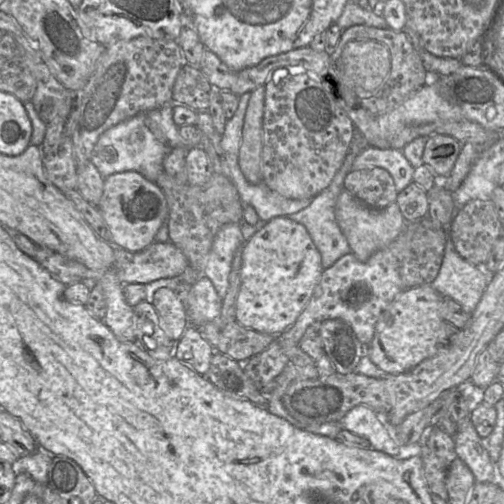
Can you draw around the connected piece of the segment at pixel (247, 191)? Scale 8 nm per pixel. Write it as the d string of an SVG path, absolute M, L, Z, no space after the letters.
M236 166L231 167L230 180L234 183L242 203L253 206L262 222L267 222L276 216L296 213L307 207L312 200L312 198L286 198L269 189L263 182L251 184Z

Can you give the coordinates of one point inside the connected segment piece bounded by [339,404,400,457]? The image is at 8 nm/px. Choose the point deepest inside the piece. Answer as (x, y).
(362, 420)

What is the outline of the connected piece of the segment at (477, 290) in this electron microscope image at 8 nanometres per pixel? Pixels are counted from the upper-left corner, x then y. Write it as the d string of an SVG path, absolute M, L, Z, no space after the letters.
M447 235L443 262L431 284L433 288L442 297L455 300L468 314L472 314L490 281L490 277L457 253L450 236Z

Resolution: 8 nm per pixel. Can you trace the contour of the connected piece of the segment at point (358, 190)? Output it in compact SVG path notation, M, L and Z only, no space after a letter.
M380 167L350 170L343 188L366 206L383 209L396 202L398 192L390 173Z

